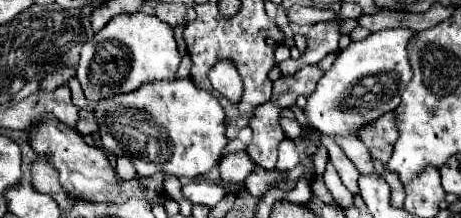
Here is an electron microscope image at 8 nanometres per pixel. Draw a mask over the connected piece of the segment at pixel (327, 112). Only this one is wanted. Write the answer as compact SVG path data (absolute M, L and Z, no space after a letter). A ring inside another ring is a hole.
M385 29L367 35L363 41L351 41L347 49L339 51L331 69L307 97L307 105L303 107L307 123L335 139L339 135L353 135L361 127L375 123L381 115L397 109L411 77L407 61L409 37L413 37L413 31Z

